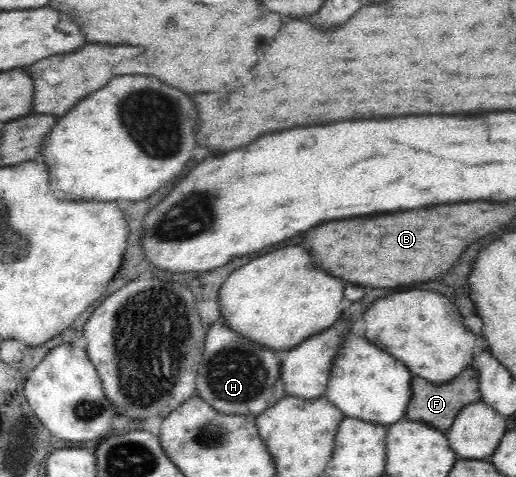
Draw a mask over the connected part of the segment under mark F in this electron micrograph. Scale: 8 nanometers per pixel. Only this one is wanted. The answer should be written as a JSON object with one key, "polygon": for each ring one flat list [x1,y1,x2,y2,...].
{"polygon":[[472,367,464,369,460,375,456,375,454,379,443,384,433,384,431,381,414,377,410,388,412,388,412,397,408,403,405,419,423,422,442,433,446,433,450,429,456,415,464,406,481,401,478,375]]}

